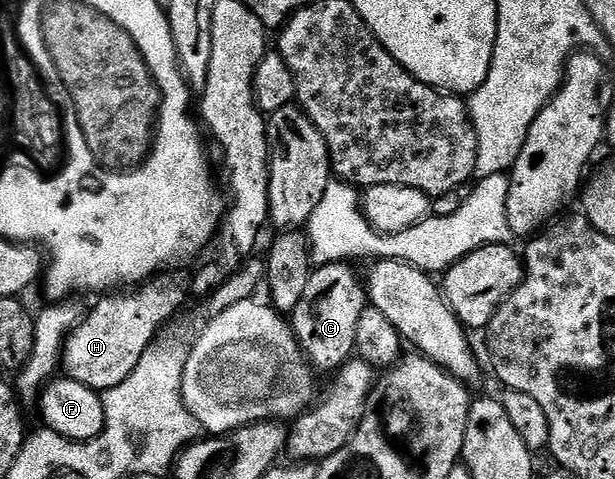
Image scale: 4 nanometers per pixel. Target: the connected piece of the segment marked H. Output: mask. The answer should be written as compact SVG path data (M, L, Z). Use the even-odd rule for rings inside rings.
M158 276L129 292L114 292L102 296L94 307L85 311L84 317L62 345L61 373L96 391L114 390L140 364L140 356L158 337L170 318L186 302L186 290L174 278Z

